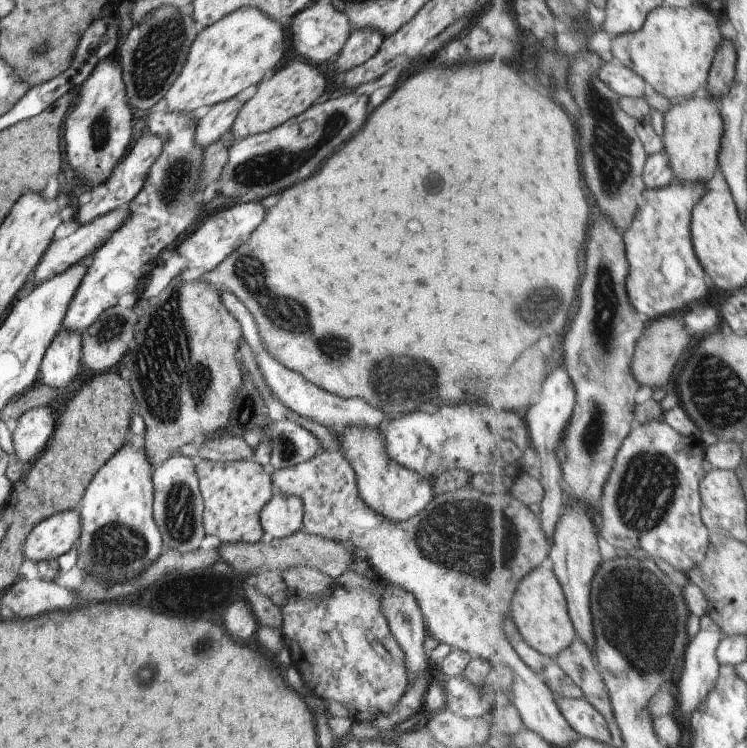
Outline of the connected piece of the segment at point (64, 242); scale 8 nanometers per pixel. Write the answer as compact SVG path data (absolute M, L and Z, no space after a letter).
M125 207L112 210L111 212L96 218L93 222L89 222L89 224L79 226L72 234L49 243L49 246L46 248L41 258L39 258L37 266L33 268L34 272L33 280L30 281L31 284L41 284L42 282L45 282L45 280L55 276L56 273L67 268L69 264L75 264L75 262L83 260L85 256L92 256L95 250L97 250L97 248L99 248L115 230L117 230L117 226L123 224L125 216L129 216L129 210Z

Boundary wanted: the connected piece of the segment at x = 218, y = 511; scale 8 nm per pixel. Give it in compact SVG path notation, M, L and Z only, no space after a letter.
M201 459L195 466L202 498L204 534L215 536L223 544L260 541L263 532L259 513L272 496L270 470L254 459L229 462Z

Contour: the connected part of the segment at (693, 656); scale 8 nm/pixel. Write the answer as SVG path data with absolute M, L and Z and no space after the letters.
M703 615L699 618L700 629L689 640L689 648L685 652L684 668L682 670L679 690L677 690L677 696L679 700L679 706L675 714L681 714L681 725L684 728L687 725L688 719L693 717L693 714L697 710L701 710L701 706L705 705L709 694L715 690L717 686L717 680L720 674L720 662L718 659L718 648L723 640L725 634L721 630L721 626L711 620L708 615Z

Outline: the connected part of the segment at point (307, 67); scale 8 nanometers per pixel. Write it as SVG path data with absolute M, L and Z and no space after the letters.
M293 61L273 73L270 80L259 84L253 96L243 103L230 126L234 141L267 132L290 119L298 118L324 91L325 78L308 61Z

